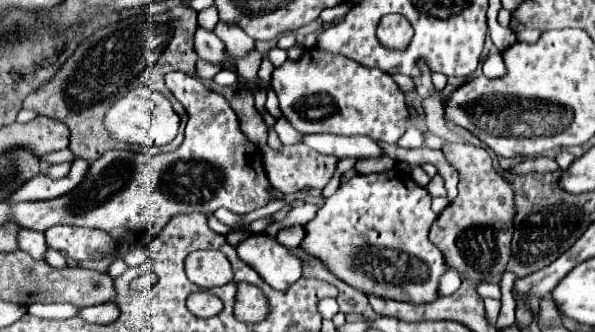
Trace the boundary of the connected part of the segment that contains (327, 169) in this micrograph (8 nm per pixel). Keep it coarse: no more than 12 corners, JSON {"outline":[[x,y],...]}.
{"outline":[[306,145],[262,147],[268,179],[282,193],[324,189],[338,157]]}

